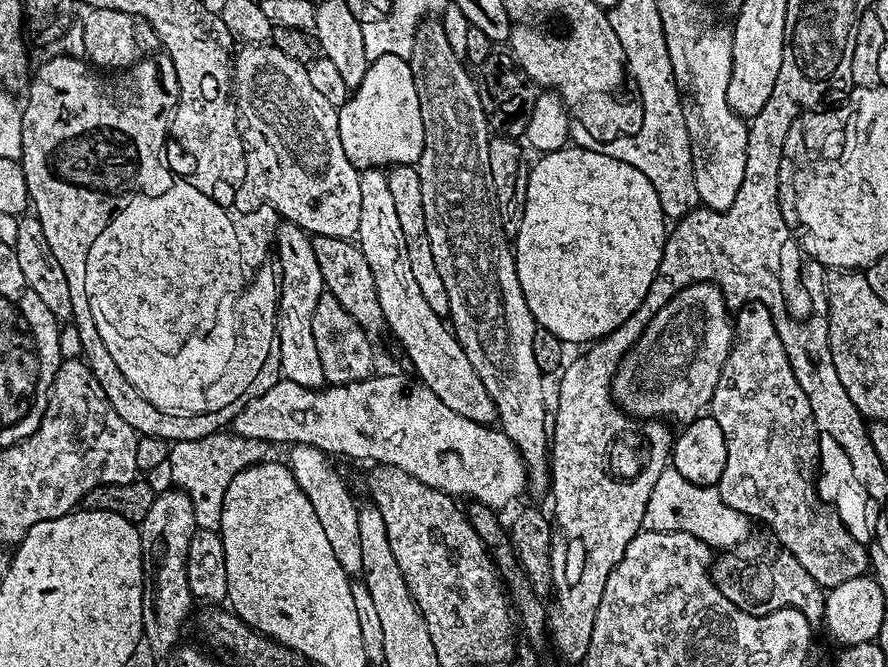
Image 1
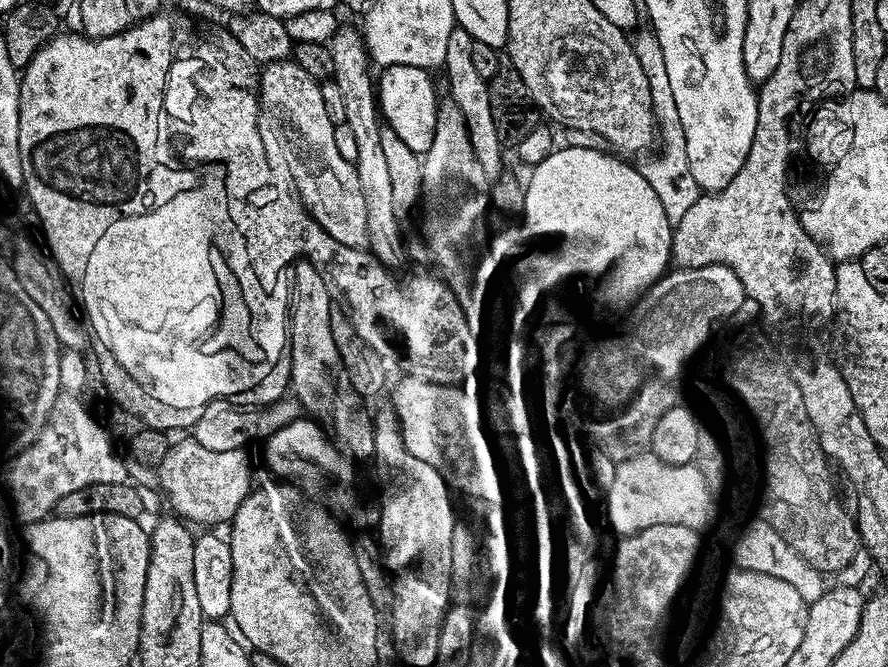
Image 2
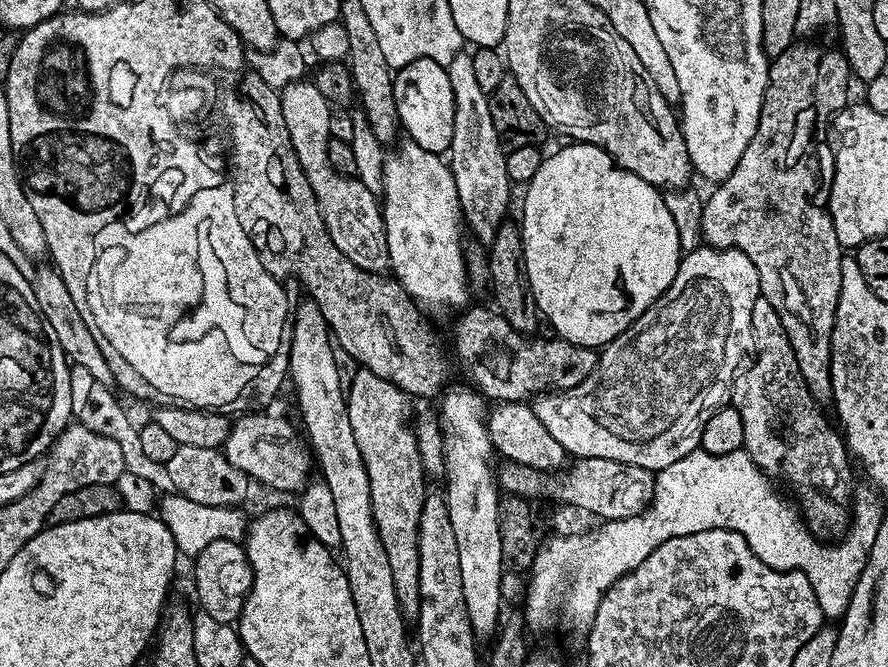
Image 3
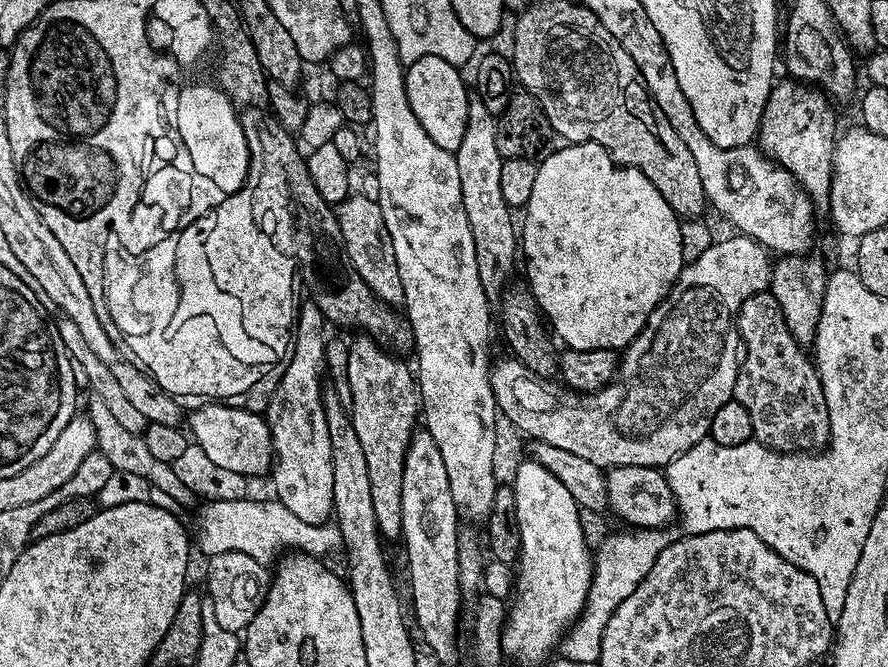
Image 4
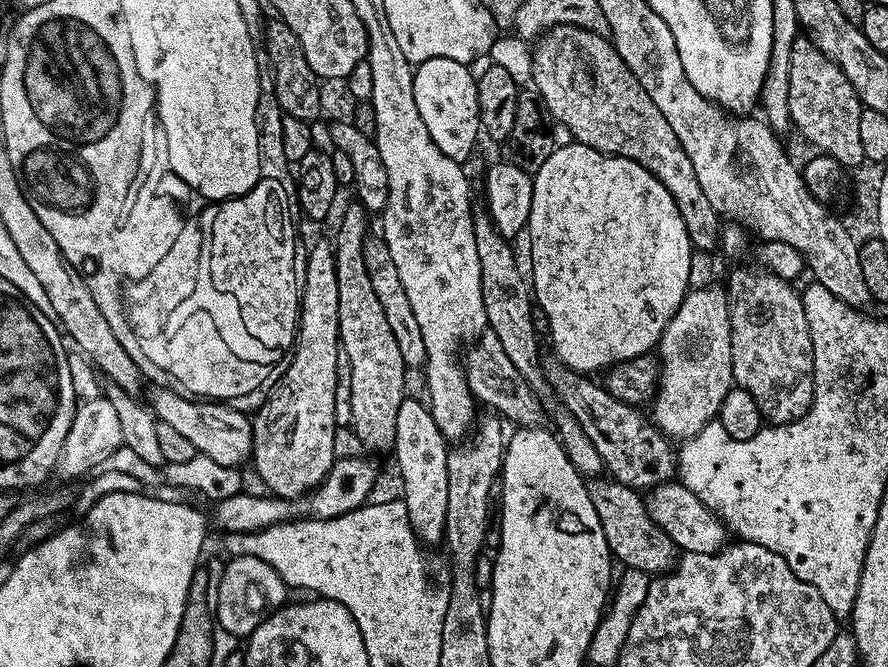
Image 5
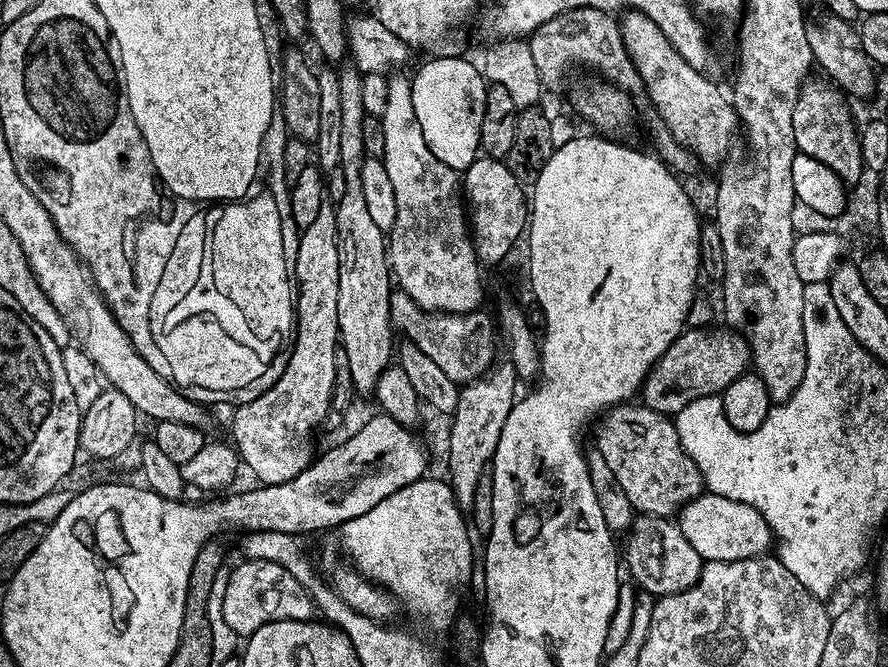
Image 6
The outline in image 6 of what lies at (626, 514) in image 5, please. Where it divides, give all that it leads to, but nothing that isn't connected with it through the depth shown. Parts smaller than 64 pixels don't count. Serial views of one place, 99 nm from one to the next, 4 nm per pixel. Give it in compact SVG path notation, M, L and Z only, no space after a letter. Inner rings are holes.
M637 515L627 533L628 545L623 545L622 560L626 572L640 583L643 591L654 597L678 594L698 582L705 561L686 540L679 523L662 516Z

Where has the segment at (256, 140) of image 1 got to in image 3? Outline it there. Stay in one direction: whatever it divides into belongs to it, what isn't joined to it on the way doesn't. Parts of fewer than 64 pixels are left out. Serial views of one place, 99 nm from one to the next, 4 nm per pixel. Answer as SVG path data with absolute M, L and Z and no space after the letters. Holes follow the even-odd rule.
M297 82L283 88L280 92L279 117L285 120L290 142L298 154L298 162L310 182L310 190L314 190L314 198L318 198L318 210L322 210L326 230L334 246L338 246L338 250L342 250L342 254L346 254L354 266L367 272L387 273L390 265L381 201L377 193L366 190L364 183L357 180L355 175L343 176L334 170L334 166L330 166L328 141L332 139L330 114L333 105L322 98L314 82L306 83Z

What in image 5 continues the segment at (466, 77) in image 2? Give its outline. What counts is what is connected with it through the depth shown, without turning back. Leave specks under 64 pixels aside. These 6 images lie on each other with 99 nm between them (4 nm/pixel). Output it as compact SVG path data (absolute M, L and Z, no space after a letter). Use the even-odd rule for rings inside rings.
M480 214L472 221L474 230L474 246L478 246L478 267L482 270L482 306L486 306L488 328L498 334L498 342L502 342L502 350L506 350L506 358L514 362L518 374L538 394L549 391L544 377L542 355L538 346L538 337L531 325L531 308L534 303L529 281L520 273L520 264L516 261L516 252L511 248L509 237L501 234L492 224L487 214Z

